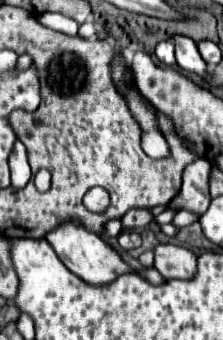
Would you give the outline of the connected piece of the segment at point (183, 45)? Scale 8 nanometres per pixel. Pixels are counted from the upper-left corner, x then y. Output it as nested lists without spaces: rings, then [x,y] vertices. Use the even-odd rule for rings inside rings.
[[[175,36],[175,58],[177,58],[177,64],[179,68],[187,70],[187,72],[193,72],[201,78],[207,78],[207,64],[205,60],[201,58],[201,54],[197,52],[197,44],[187,38],[187,36]]]

